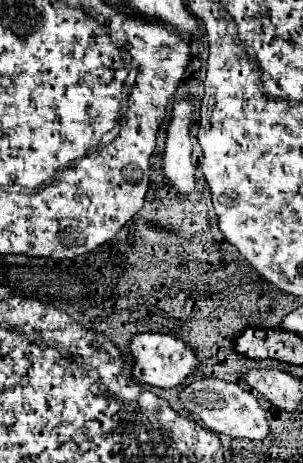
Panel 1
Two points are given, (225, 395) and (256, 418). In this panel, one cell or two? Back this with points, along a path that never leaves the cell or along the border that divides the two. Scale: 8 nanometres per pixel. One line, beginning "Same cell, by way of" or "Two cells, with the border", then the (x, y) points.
Same cell, by way of (237, 417)

